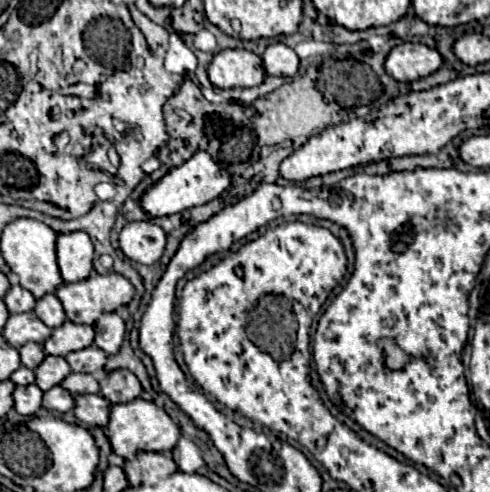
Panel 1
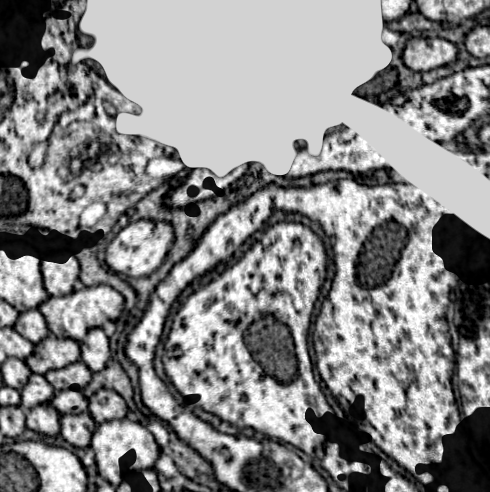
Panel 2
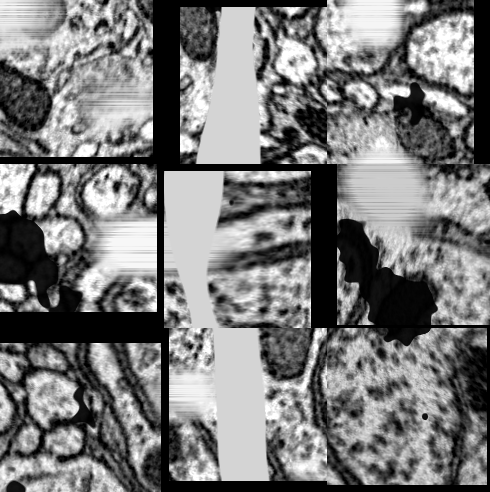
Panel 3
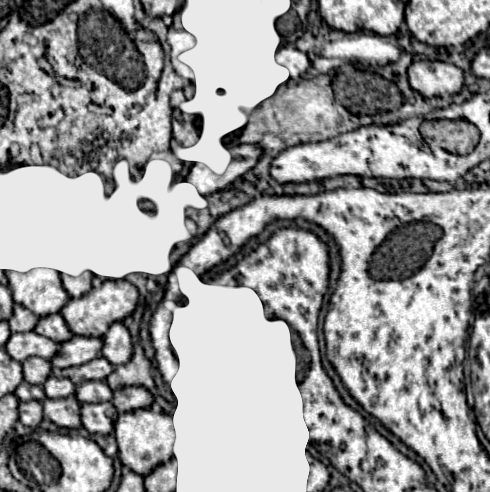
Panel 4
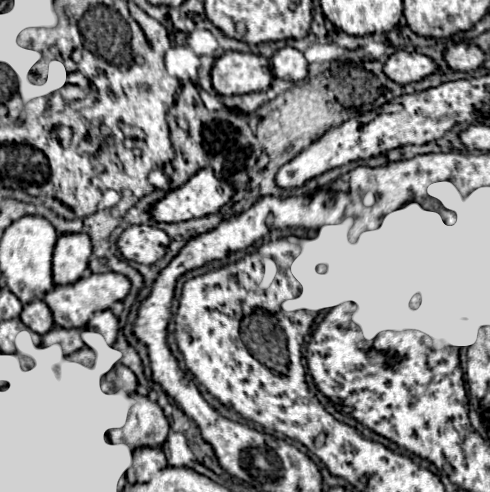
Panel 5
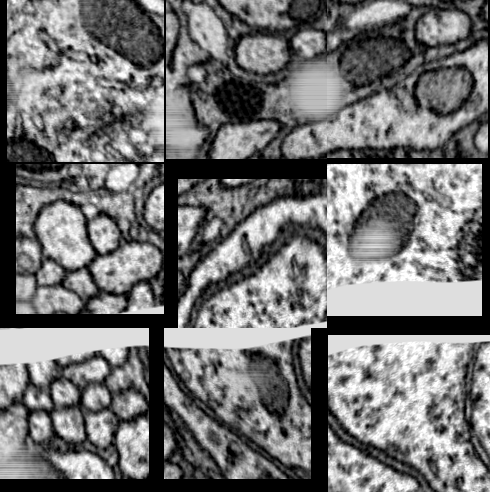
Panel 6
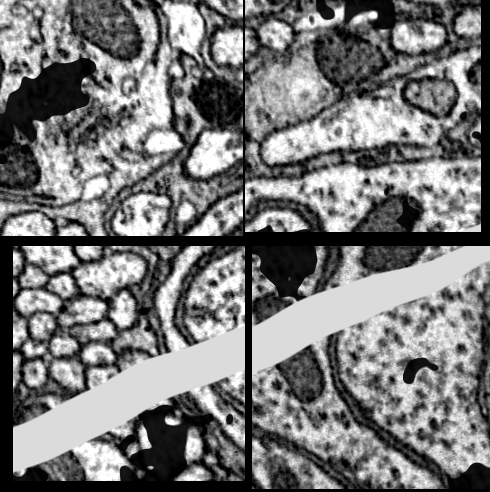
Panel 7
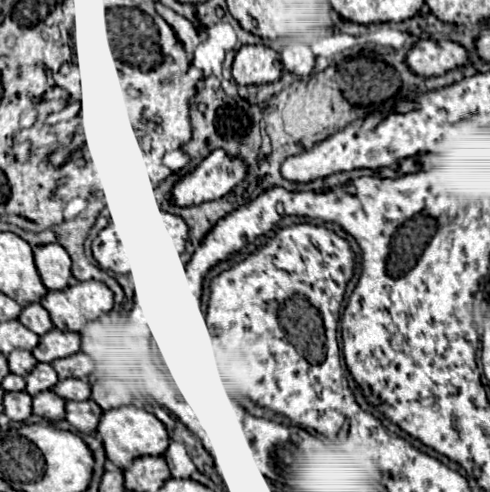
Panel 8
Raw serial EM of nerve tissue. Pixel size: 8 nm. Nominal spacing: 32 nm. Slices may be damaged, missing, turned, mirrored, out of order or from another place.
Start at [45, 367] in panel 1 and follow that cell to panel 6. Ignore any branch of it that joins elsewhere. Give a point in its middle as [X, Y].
[63, 393]

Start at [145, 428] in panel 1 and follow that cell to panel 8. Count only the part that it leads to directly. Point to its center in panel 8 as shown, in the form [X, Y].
[129, 432]

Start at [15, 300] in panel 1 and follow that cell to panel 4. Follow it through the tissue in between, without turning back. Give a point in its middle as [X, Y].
[22, 321]

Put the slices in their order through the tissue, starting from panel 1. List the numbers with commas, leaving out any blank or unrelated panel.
1, 5, 8, 2, 3, 7, 4, 6

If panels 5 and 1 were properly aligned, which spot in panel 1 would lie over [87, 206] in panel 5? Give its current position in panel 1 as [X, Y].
[81, 206]

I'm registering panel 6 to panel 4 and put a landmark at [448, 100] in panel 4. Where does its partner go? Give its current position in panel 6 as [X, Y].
[450, 47]

